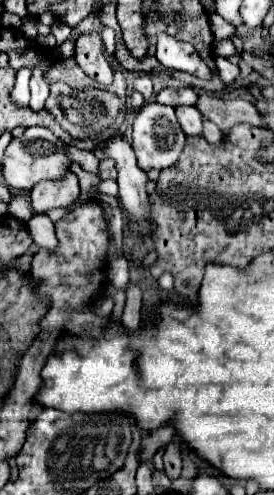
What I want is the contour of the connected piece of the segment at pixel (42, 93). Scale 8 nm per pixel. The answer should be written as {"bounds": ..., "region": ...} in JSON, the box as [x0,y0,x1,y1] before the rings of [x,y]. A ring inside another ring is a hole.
{"bounds":[29,56,52,112],"region":[[[45,56],[44,61],[32,72],[31,82],[29,82],[29,88],[31,88],[31,102],[29,102],[29,106],[33,110],[37,110],[37,112],[45,108],[45,100],[49,98],[49,84],[45,82],[43,75],[52,66],[52,63],[52,57]]]}

